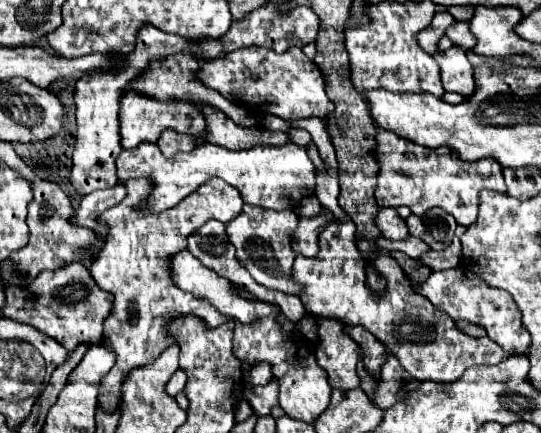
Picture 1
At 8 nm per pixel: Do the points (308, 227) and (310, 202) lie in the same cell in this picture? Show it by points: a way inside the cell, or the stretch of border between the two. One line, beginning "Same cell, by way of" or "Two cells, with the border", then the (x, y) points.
Two cells, with the border (299, 217), (312, 218), (314, 215), (319, 214), (319, 212), (322, 210), (322, 207)

